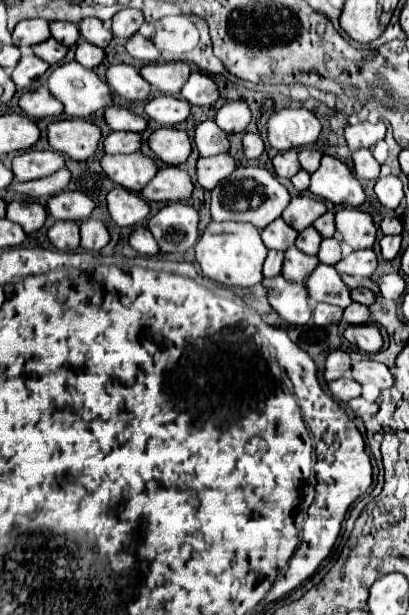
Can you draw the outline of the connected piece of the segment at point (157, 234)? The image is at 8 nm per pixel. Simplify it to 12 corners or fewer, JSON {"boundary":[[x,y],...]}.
{"boundary":[[186,203],[160,209],[148,229],[162,253],[198,241],[198,211]]}

